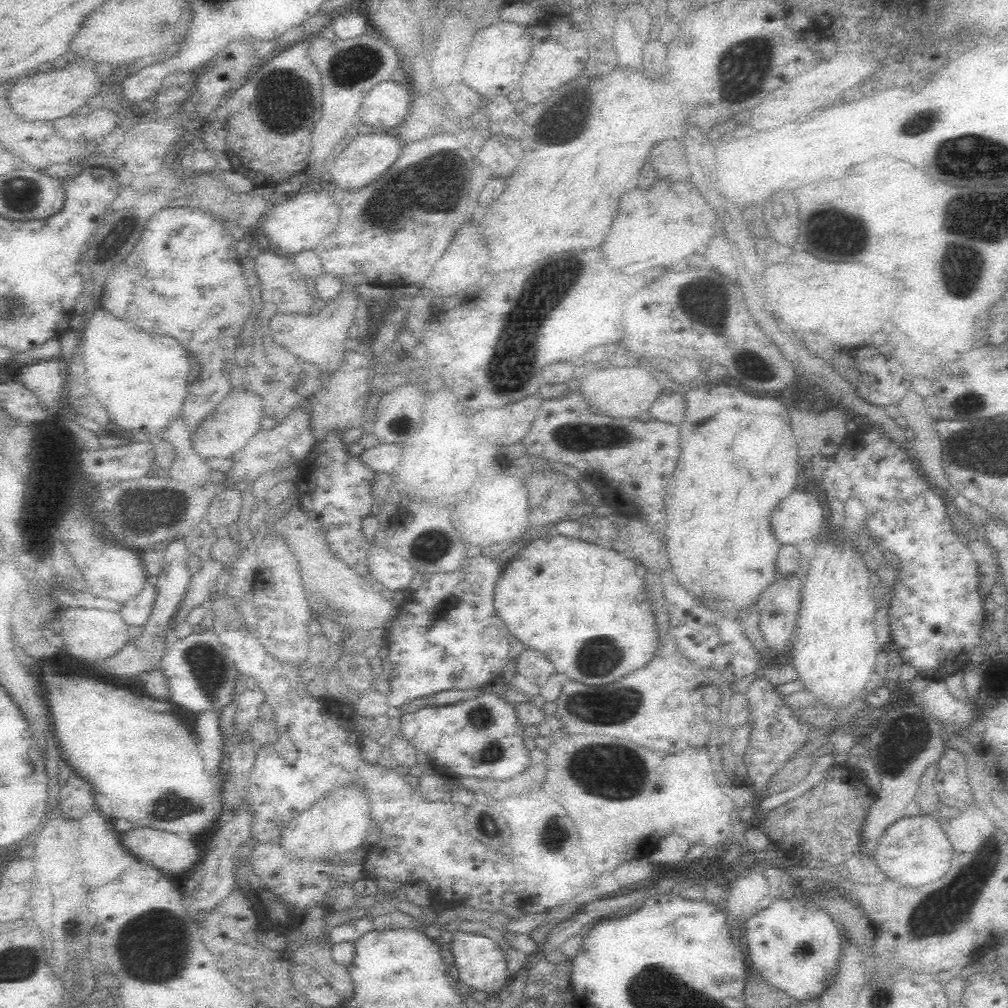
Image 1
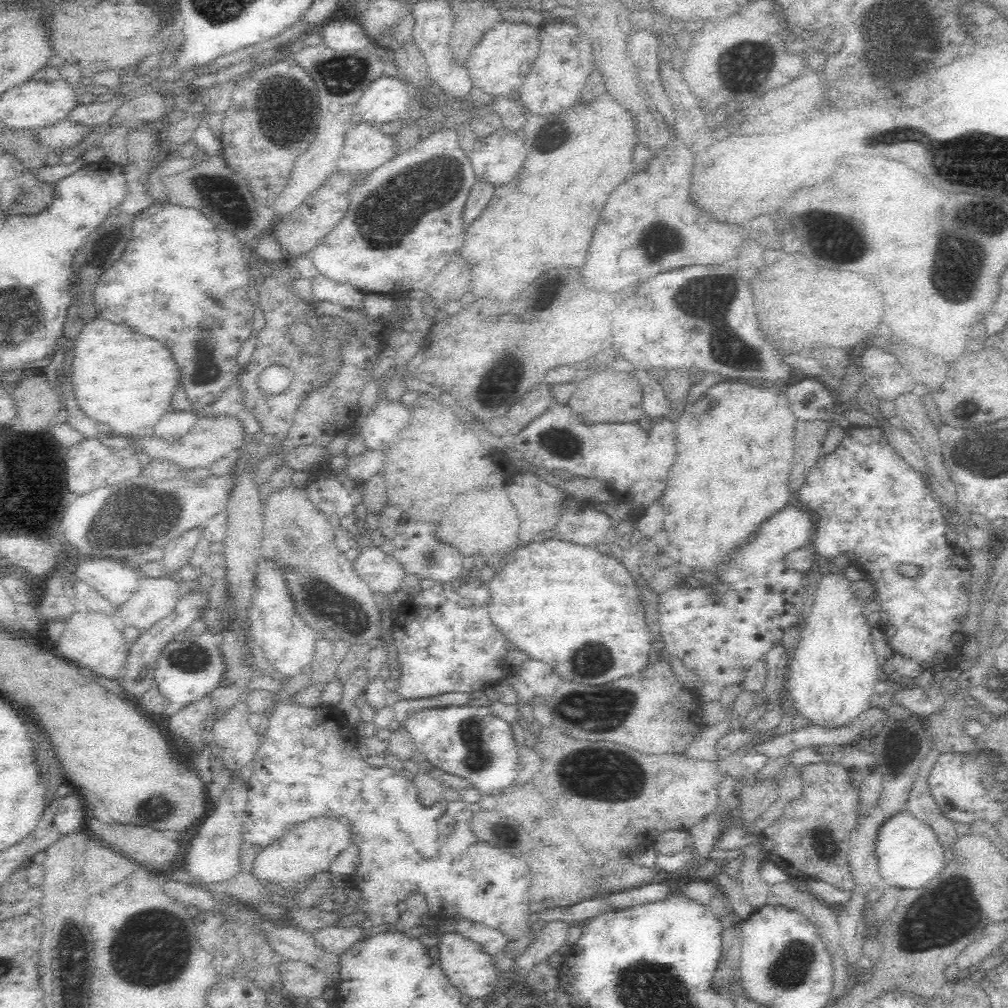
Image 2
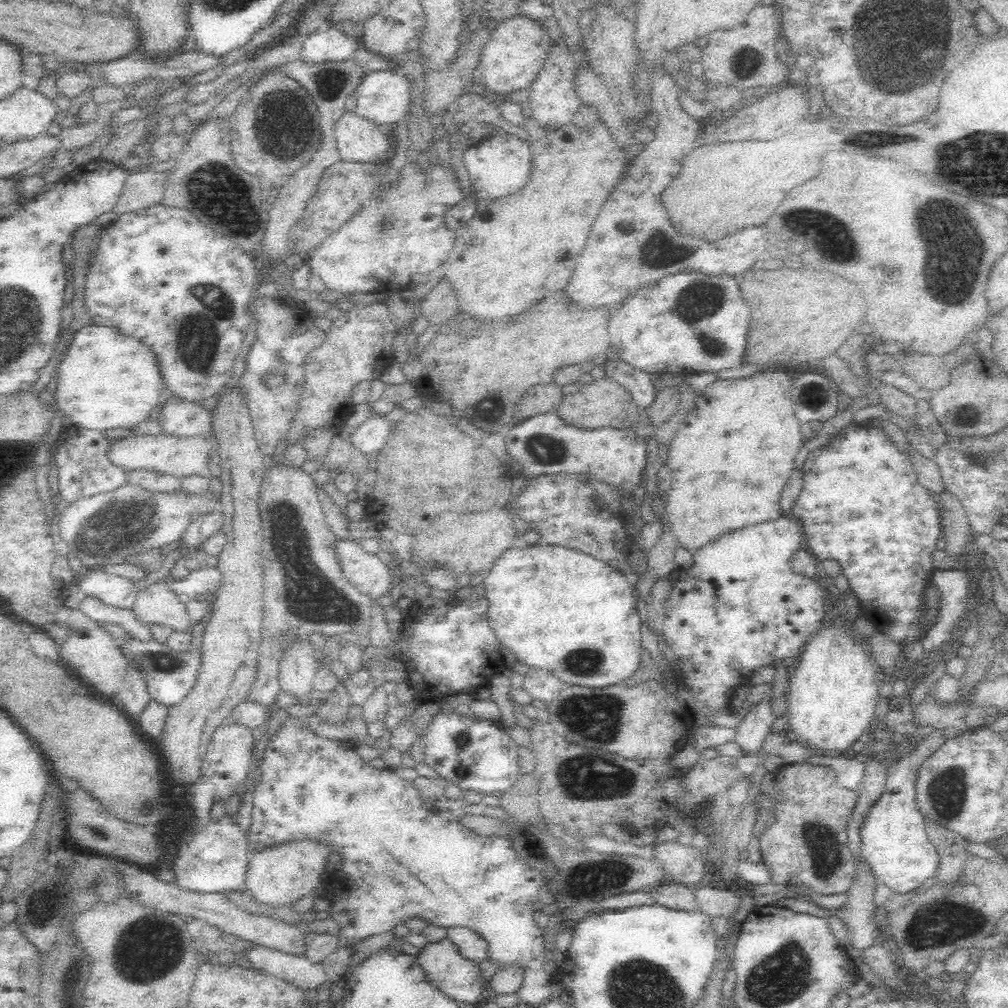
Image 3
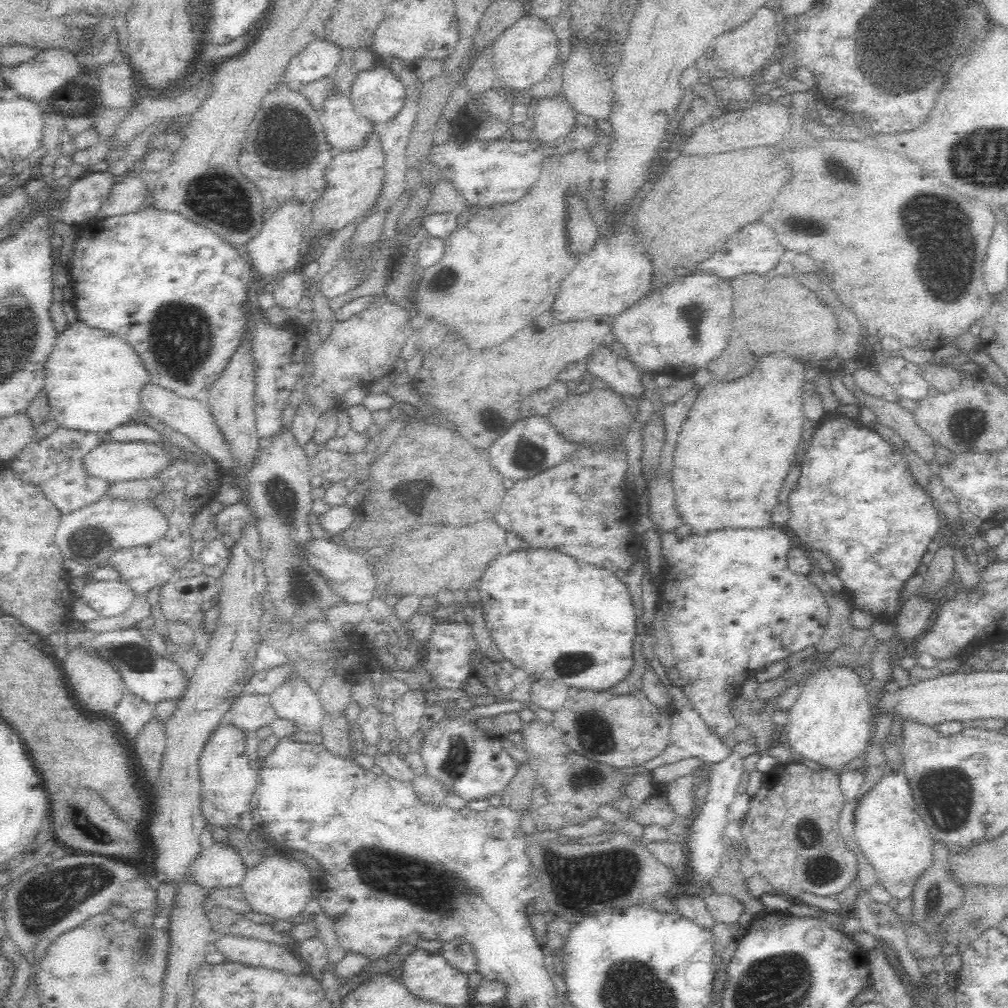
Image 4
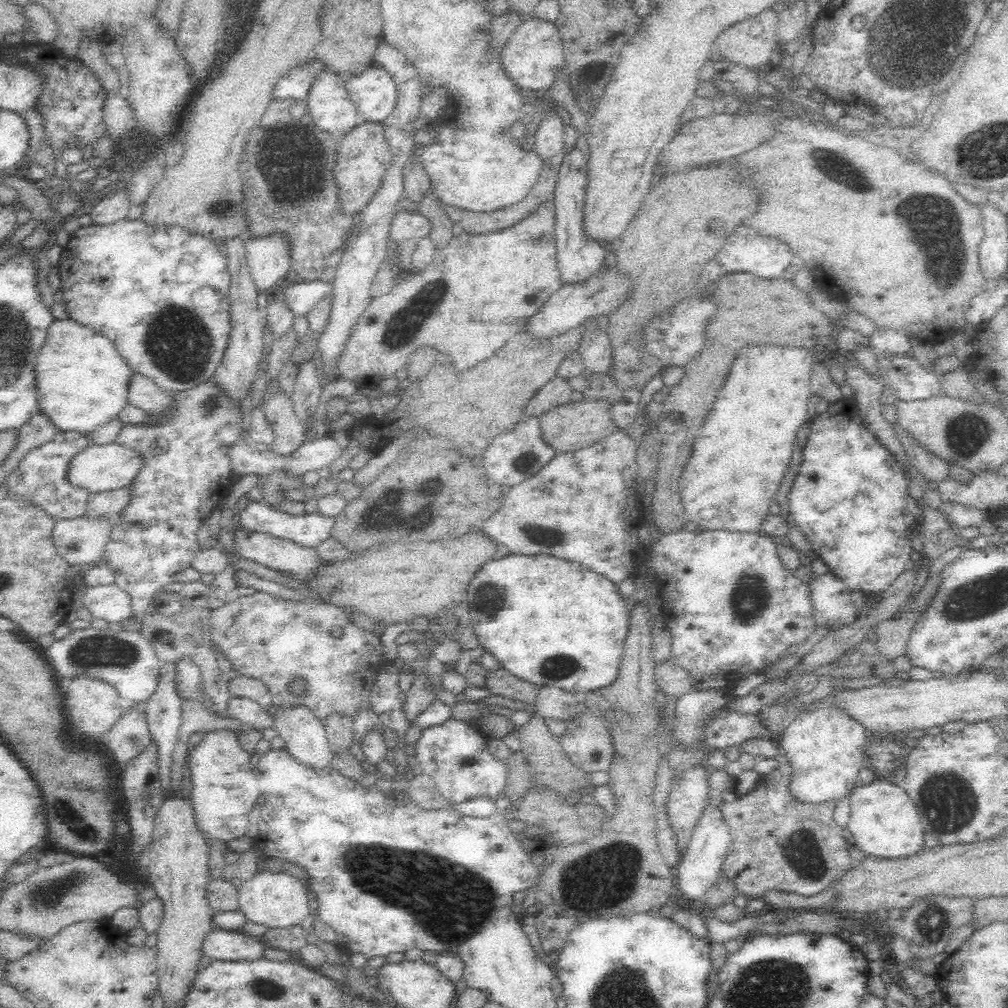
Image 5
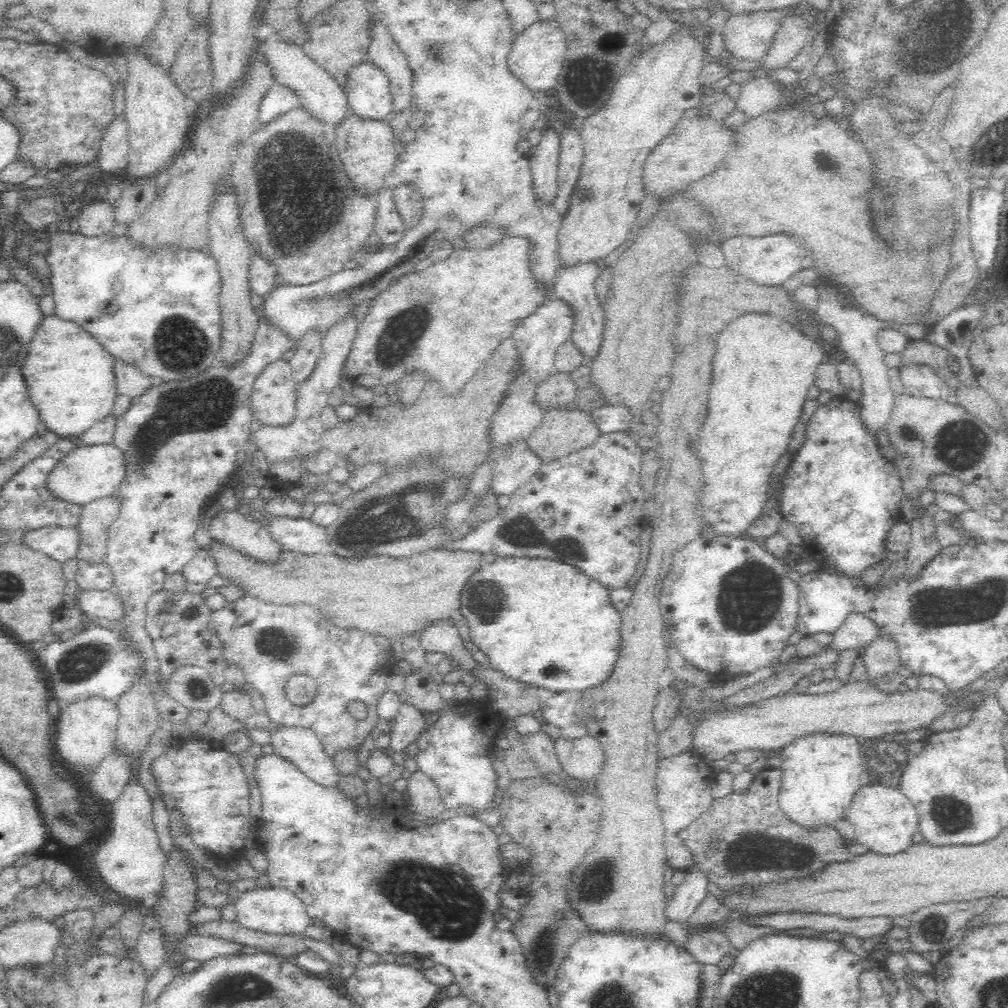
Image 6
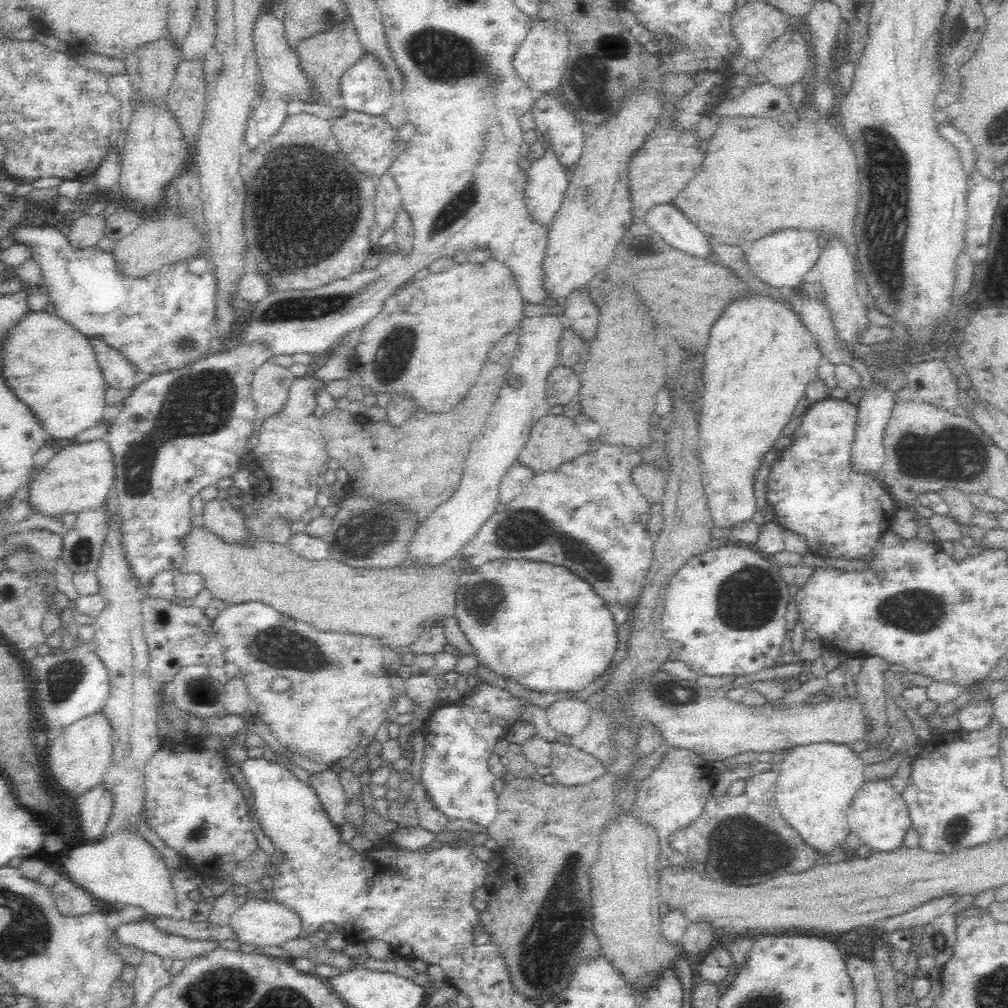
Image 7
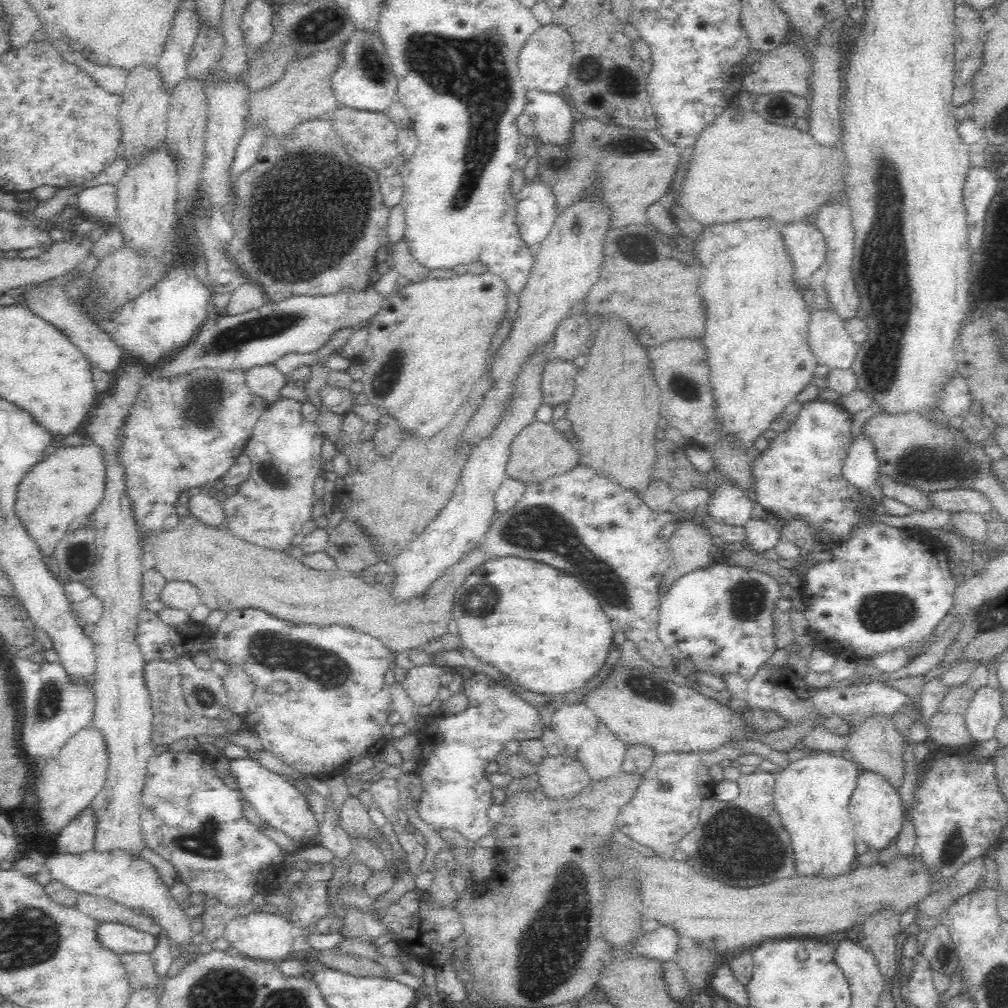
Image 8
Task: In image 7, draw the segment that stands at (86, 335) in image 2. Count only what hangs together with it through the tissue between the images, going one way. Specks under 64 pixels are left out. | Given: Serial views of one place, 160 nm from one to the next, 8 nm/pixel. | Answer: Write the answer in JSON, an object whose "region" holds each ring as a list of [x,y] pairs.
{"region":[[[46,310],[32,312],[10,332],[4,376],[18,398],[38,416],[50,438],[74,438],[104,420],[109,384],[92,344],[89,337]]]}

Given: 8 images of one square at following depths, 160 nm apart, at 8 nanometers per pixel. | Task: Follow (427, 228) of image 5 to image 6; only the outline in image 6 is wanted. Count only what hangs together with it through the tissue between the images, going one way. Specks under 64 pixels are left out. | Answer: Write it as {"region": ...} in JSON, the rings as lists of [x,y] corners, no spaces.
{"region":[[[382,188],[382,192],[377,194],[379,205],[375,213],[375,235],[383,245],[397,244],[408,232],[408,223],[404,222],[402,215],[398,213],[392,192],[392,189]]]}

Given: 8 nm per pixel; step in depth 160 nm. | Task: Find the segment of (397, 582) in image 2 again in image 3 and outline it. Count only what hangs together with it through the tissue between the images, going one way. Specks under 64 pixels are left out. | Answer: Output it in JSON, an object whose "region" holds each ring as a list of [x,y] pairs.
{"region":[[[338,537],[336,541],[337,558],[341,562],[346,578],[370,598],[387,595],[392,576],[389,558],[364,550],[356,540]]]}

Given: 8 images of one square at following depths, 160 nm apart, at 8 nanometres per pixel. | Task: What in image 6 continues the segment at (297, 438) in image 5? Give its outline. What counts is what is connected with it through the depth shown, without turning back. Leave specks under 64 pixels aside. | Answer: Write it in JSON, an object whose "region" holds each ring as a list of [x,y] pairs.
{"region":[[[280,358],[265,366],[250,397],[257,425],[279,428],[292,424],[297,409],[297,386],[289,361]]]}

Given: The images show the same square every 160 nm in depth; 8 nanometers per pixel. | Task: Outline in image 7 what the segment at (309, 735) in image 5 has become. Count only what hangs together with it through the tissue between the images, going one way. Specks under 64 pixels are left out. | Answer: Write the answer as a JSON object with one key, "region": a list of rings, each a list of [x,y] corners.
{"region":[[[331,769],[310,773],[310,784],[320,797],[321,803],[328,811],[334,824],[342,825],[344,822],[342,812],[346,797],[339,773]]]}

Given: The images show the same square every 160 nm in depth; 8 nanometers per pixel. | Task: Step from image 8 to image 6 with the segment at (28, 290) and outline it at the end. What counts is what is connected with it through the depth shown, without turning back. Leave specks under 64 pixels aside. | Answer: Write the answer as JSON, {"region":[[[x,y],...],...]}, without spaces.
{"region":[[[115,362],[115,373],[118,394],[127,396],[132,400],[140,398],[162,383],[160,379],[144,375],[131,364],[124,362]]]}

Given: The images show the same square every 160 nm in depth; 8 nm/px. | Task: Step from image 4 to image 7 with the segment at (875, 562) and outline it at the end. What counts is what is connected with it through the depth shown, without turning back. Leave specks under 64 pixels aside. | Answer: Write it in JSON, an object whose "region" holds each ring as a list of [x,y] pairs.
{"region":[[[829,396],[821,401],[812,404],[803,415],[801,425],[795,430],[795,441],[788,449],[784,450],[779,460],[772,465],[768,483],[766,484],[766,500],[770,502],[775,510],[775,521],[783,528],[793,530],[804,536],[807,544],[807,552],[812,553],[816,557],[823,558],[843,558],[846,560],[860,560],[864,556],[872,556],[874,549],[877,547],[879,540],[891,528],[891,524],[895,518],[896,501],[885,482],[885,474],[880,468],[871,470],[871,468],[859,468],[853,460],[855,430],[857,427],[857,405],[852,405],[846,399],[834,399]]]}

